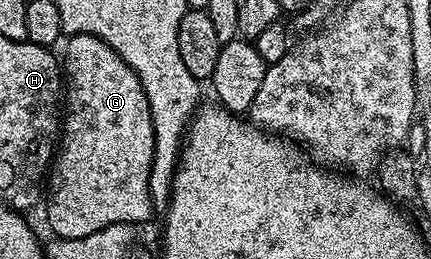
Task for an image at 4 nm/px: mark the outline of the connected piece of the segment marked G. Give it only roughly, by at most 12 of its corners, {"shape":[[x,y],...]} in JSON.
{"shape":[[105,41],[62,44],[51,235],[153,212],[153,117]]}

